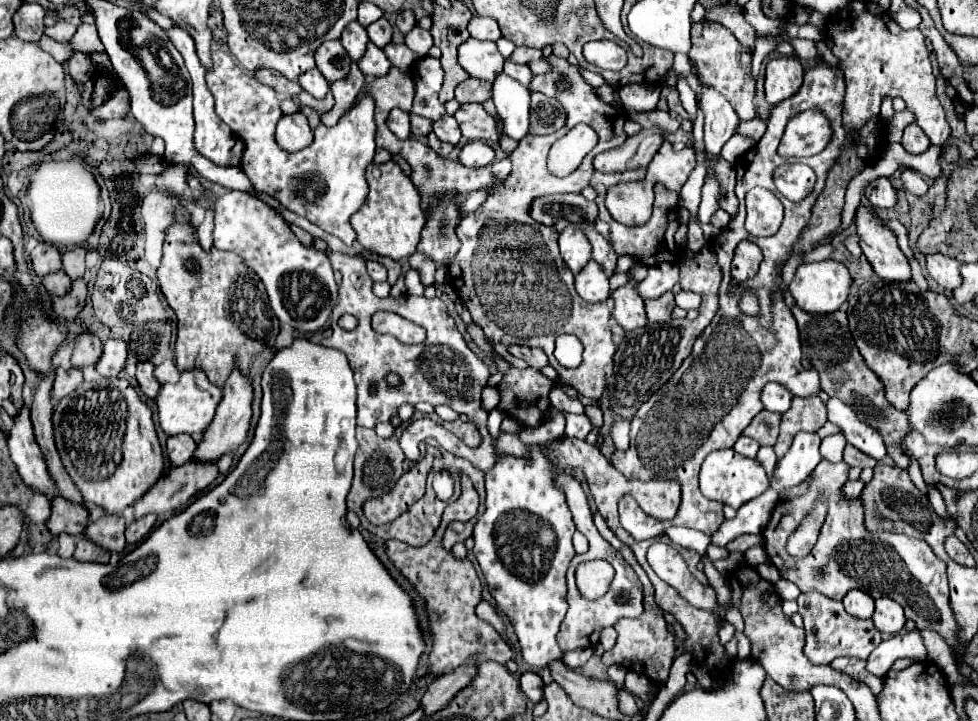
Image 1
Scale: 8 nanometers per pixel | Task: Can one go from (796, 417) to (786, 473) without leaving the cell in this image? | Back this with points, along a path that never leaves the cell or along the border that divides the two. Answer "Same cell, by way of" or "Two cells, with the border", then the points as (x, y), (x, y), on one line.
Two cells, with the border (777, 462), (781, 460), (783, 456), (785, 456), (787, 450), (789, 450), (791, 444), (793, 443), (794, 437), (799, 432), (805, 431), (817, 433)

